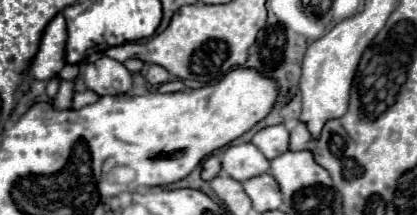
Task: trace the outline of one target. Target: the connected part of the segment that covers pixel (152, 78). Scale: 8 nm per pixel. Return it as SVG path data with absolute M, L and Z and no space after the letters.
M157 64L149 66L149 72L147 72L147 82L149 84L163 84L167 80L169 80L169 72L163 66L157 66Z

